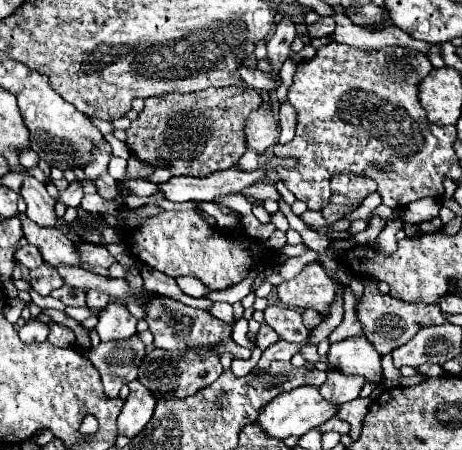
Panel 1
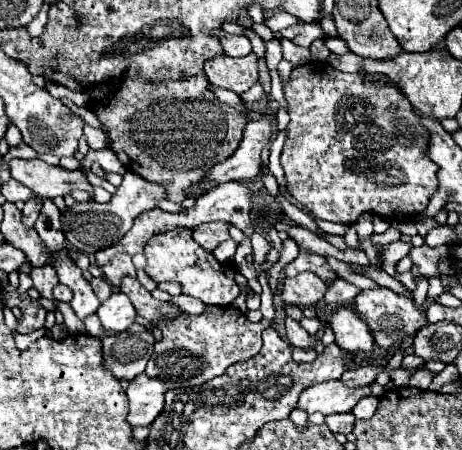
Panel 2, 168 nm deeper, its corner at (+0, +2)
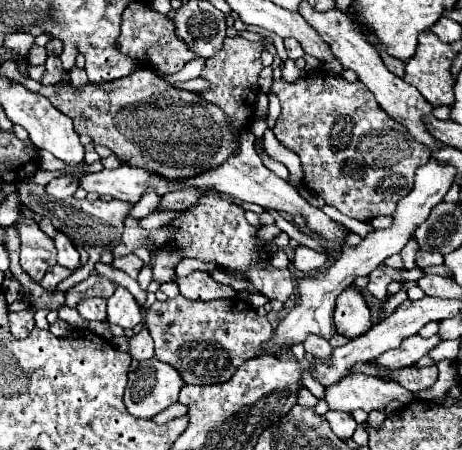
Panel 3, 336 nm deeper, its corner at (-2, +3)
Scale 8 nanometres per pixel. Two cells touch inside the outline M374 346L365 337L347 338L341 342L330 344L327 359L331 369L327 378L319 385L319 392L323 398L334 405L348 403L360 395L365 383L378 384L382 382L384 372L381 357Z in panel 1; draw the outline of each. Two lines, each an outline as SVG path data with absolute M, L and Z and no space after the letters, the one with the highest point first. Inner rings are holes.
M365 337L347 338L330 344L327 359L331 369L347 376L359 376L365 383L382 382L384 372L381 357Z
M329 369L327 378L319 385L319 392L323 398L334 405L348 403L360 395L365 380L359 376L347 376L338 370Z

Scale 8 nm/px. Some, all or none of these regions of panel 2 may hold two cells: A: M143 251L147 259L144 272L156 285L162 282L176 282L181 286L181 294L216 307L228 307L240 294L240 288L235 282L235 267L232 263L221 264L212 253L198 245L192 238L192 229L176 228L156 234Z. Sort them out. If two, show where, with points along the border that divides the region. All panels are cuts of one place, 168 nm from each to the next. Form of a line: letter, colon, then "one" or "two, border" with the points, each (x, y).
A: one

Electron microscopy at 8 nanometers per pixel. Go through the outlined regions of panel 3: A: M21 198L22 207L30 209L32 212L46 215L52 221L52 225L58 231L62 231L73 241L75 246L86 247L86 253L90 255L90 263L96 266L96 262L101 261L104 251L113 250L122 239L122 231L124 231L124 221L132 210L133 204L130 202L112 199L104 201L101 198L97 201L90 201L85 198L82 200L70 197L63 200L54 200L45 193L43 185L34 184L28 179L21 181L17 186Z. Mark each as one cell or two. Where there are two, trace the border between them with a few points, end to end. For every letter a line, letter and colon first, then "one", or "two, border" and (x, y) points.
A: one

